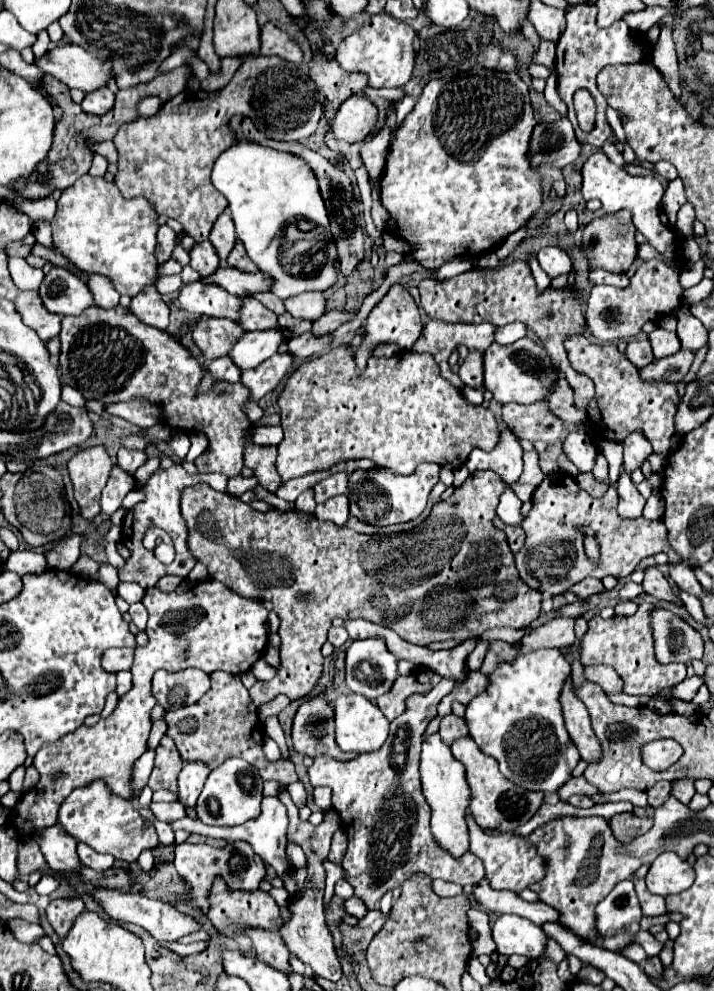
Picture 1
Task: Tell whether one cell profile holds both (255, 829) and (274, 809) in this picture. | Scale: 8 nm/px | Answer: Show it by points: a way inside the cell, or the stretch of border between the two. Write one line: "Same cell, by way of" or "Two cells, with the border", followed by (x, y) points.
Same cell, by way of (267, 815)

